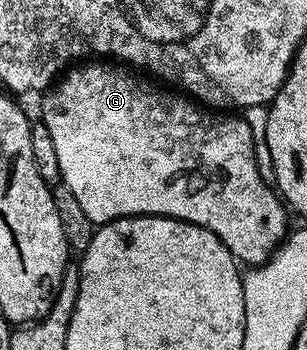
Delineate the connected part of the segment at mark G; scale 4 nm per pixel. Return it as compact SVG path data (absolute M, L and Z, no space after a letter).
M112 62L88 63L83 66L69 67L59 77L58 83L49 87L42 96L44 99L42 123L46 126L46 130L50 130L50 138L54 138L54 150L58 150L61 181L70 190L70 194L74 194L74 198L78 198L78 206L82 206L82 210L86 210L86 218L90 218L93 225L96 226L109 224L110 221L119 220L122 216L169 216L171 220L185 220L191 224L202 226L215 234L232 251L233 256L241 265L255 266L264 263L287 237L290 231L289 213L286 211L286 205L278 195L277 189L271 183L264 181L262 174L259 173L259 168L256 165L254 138L251 136L250 126L247 125L243 115L217 114L215 111L201 106L195 99L189 98L187 95L175 96L172 92L163 92L159 88L159 86L161 87L159 83L153 82L127 67L117 66Z

